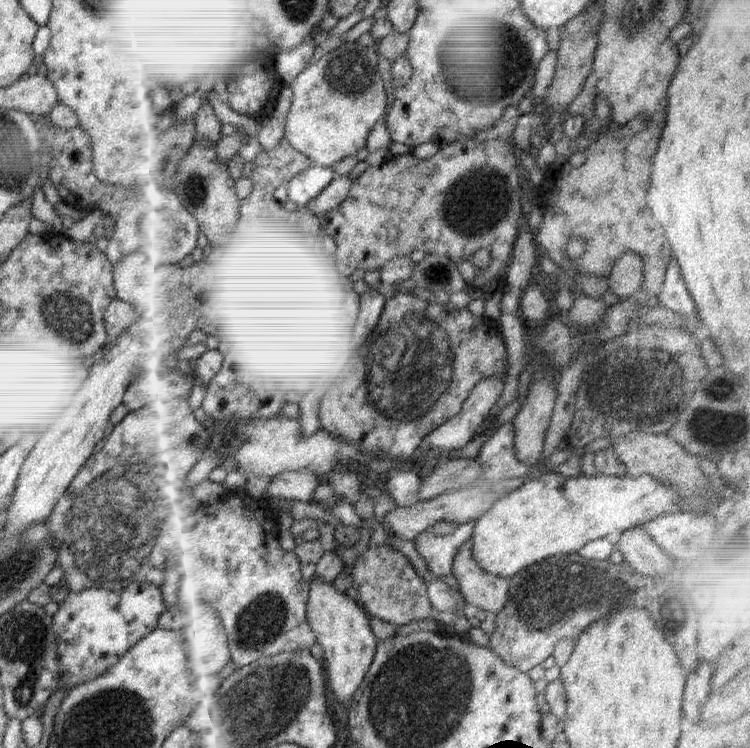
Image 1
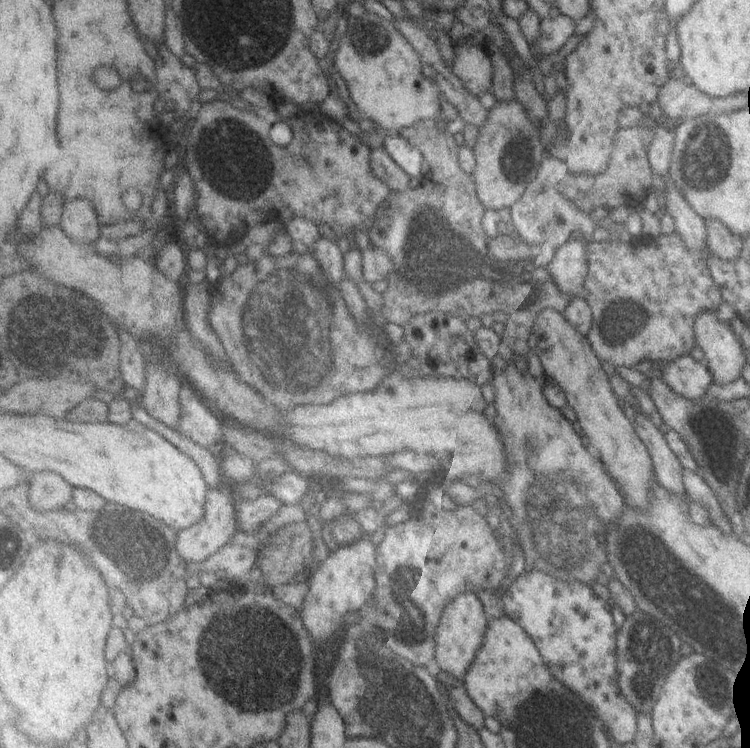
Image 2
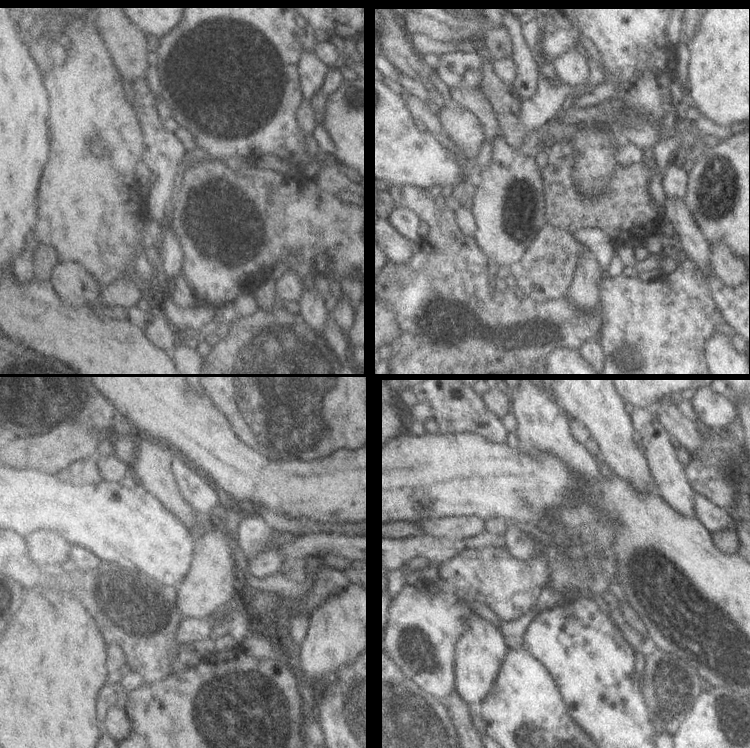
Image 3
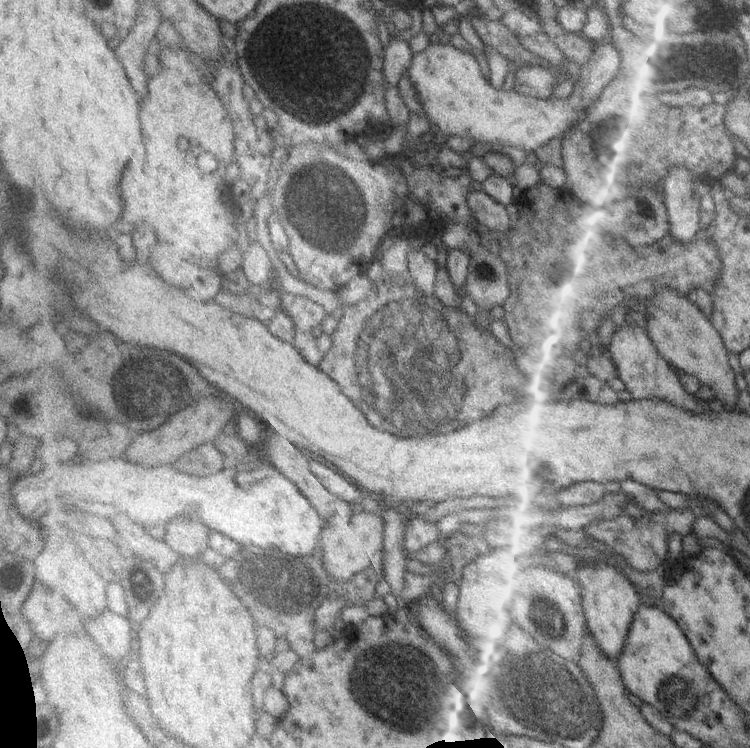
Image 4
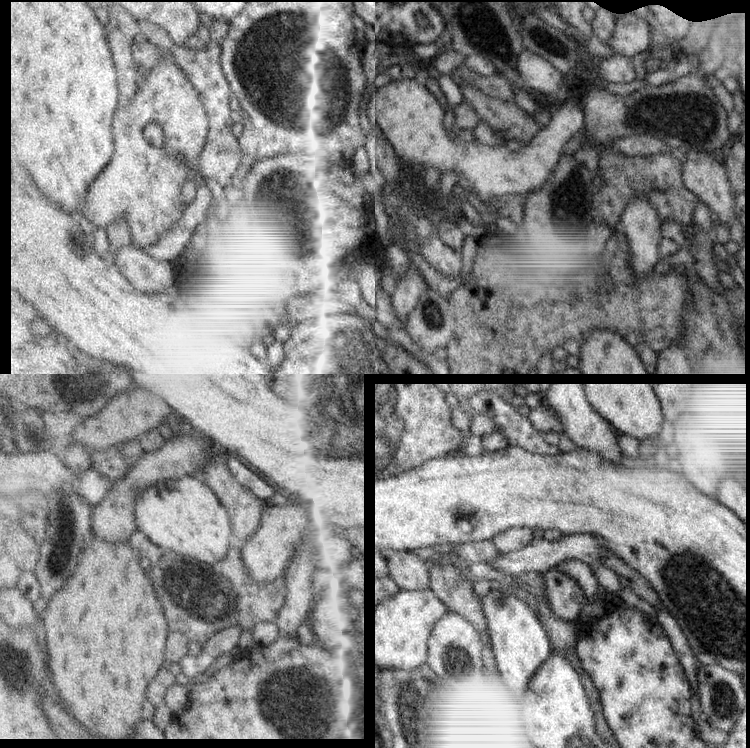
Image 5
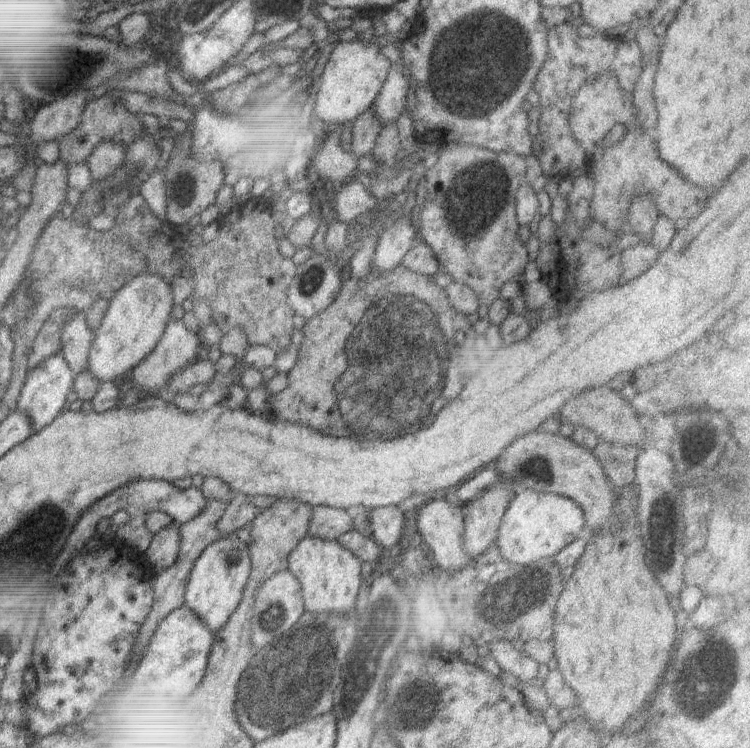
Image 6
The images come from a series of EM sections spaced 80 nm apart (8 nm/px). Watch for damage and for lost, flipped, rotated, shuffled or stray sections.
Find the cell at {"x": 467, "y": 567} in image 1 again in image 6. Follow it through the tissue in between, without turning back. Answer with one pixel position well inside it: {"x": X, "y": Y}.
{"x": 441, "y": 525}

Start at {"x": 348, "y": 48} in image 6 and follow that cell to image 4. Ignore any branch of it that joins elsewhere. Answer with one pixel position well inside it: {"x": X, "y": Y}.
{"x": 449, "y": 83}

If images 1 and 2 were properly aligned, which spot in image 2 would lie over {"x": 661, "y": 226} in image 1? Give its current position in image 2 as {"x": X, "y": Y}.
{"x": 47, "y": 171}

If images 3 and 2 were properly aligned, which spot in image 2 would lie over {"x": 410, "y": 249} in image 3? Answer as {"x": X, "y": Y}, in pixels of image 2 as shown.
{"x": 413, "y": 184}

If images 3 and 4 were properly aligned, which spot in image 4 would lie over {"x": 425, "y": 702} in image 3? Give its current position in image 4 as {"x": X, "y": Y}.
{"x": 566, "y": 672}

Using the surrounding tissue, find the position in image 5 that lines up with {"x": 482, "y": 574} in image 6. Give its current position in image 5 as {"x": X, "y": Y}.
{"x": 242, "y": 571}

